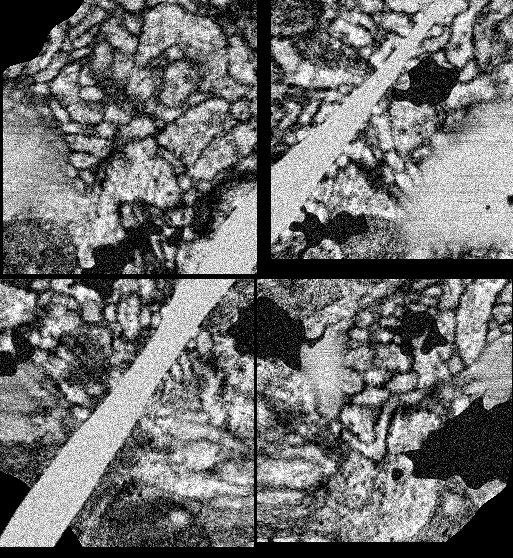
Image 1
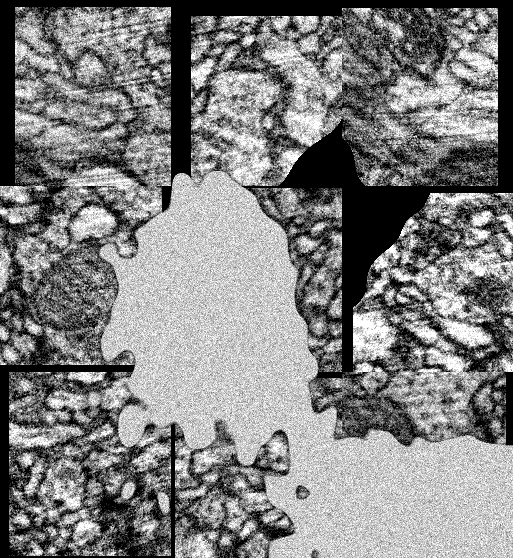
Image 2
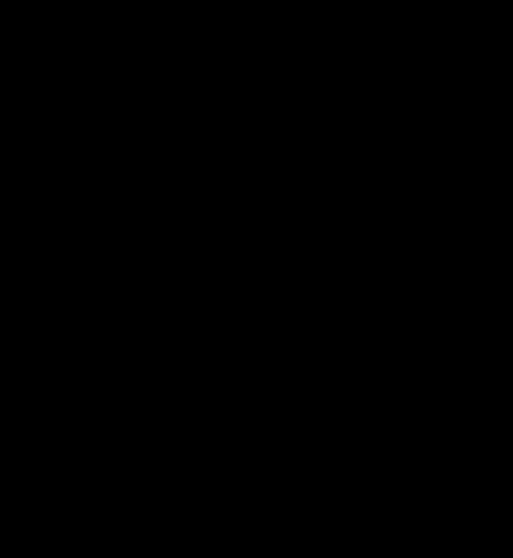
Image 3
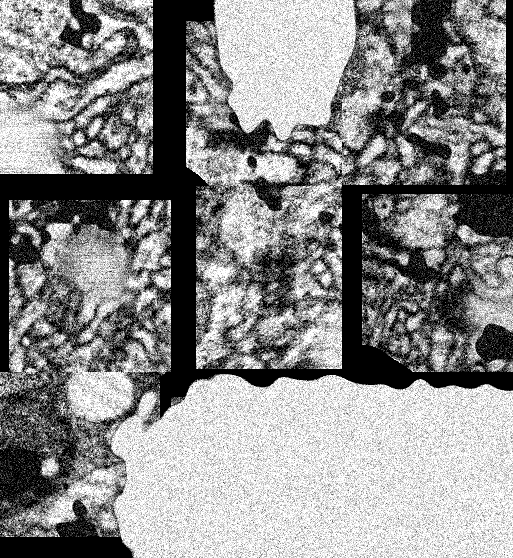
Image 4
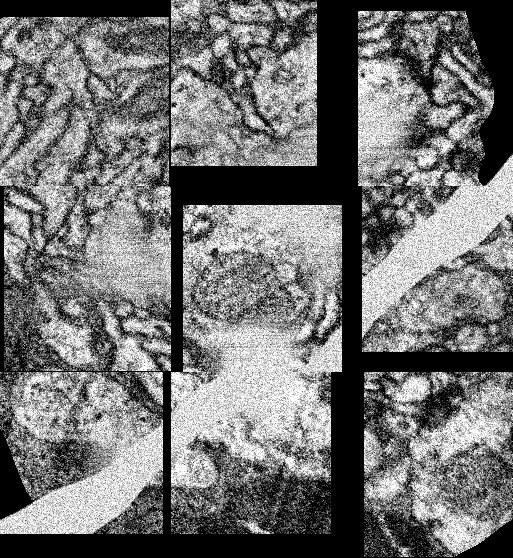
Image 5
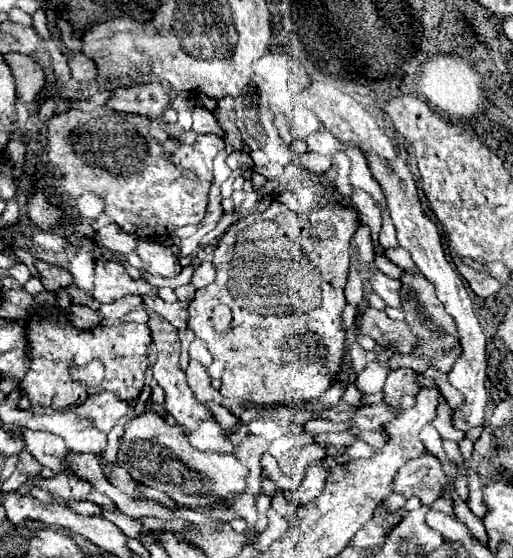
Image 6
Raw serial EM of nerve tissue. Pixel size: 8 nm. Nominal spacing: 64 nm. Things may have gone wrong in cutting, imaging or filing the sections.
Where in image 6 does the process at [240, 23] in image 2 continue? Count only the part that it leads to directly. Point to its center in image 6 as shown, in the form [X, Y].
[387, 288]

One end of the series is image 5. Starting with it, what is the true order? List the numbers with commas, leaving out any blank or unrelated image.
5, 6, 4, 1, 2

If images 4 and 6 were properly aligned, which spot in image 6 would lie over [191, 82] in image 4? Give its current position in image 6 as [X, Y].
[37, 83]

